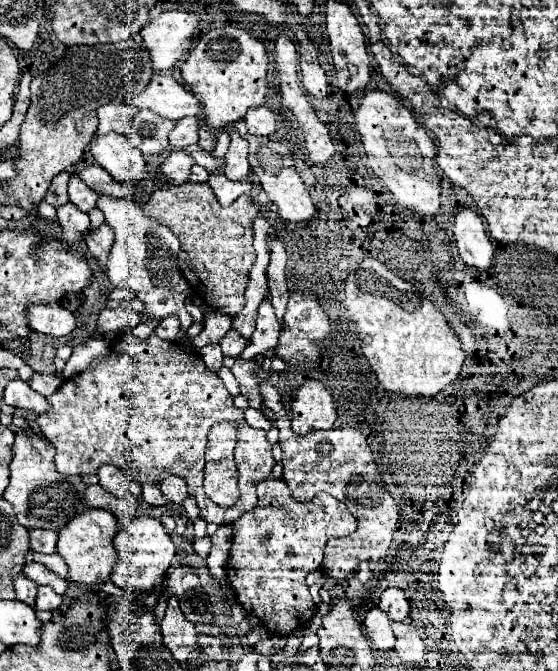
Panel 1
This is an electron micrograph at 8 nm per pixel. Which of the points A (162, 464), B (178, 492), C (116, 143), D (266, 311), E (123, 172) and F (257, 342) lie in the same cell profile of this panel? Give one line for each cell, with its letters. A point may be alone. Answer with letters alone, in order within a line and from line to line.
A
B
C E
D F

